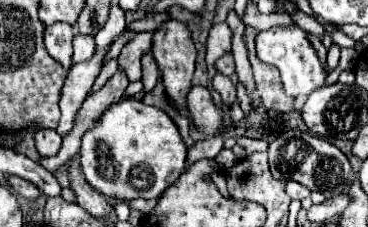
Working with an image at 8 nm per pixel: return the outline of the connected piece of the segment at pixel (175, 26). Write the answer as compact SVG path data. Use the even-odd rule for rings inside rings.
M165 20L155 32L153 32L153 56L159 64L159 70L163 74L163 84L167 90L167 96L177 108L185 108L185 96L191 88L191 76L195 70L195 44L191 40L191 30L187 24L179 20Z

